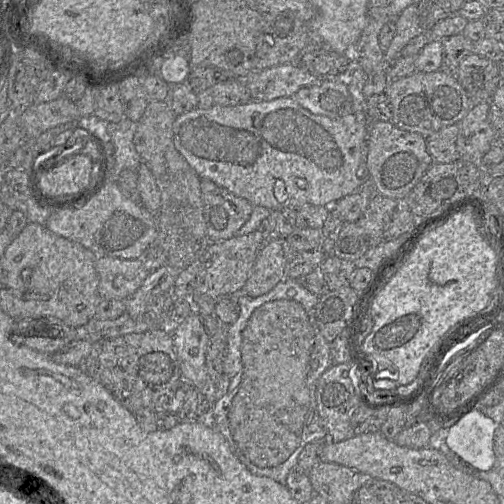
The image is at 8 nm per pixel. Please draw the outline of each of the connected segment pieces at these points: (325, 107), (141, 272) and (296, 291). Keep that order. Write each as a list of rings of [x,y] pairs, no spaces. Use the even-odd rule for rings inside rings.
[[[340,77],[326,78],[320,84],[301,88],[293,97],[312,114],[332,119],[342,118],[353,111],[348,86]]]
[[[97,257],[95,270],[99,278],[100,301],[126,300],[142,285],[148,274],[143,258]]]
[[[285,277],[268,293],[250,297],[245,294],[239,296],[240,314],[238,319],[226,327],[227,356],[225,357],[221,379],[213,384],[213,407],[210,413],[210,423],[224,436],[231,452],[256,476],[269,477],[285,486],[287,476],[296,470],[298,457],[307,444],[325,442],[328,433],[322,425],[317,410],[316,387],[320,376],[333,364],[332,345],[322,335],[315,318],[315,306],[319,296],[307,290],[296,279]]]

